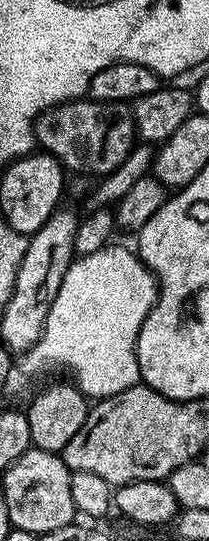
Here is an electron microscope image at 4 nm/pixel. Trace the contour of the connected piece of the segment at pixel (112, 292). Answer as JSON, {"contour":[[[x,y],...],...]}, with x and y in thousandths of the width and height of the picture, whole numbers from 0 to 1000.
{"contour":[[[555,449],[517,451],[507,458],[450,464],[445,470],[407,471],[402,475],[364,473],[354,477],[354,482],[344,482],[325,499],[311,501],[306,514],[292,519],[287,536],[273,538],[273,545],[254,553],[249,564],[234,567],[225,593],[211,597],[206,616],[191,619],[187,630],[172,632],[148,645],[134,645],[120,658],[105,662],[115,664],[110,682],[129,689],[225,689],[244,680],[325,682],[325,686],[359,695],[359,699],[349,699],[354,710],[383,719],[383,723],[392,723],[402,734],[421,738],[536,734],[579,723],[598,723],[617,715],[670,710],[675,699],[665,693],[665,673],[656,671],[646,636],[665,625],[675,604],[713,582],[713,575],[742,564],[742,551],[751,547],[751,521],[742,518],[742,508],[699,490],[684,488],[679,482],[670,482],[660,466],[627,462],[622,468],[617,462],[584,460],[579,455],[550,451]]]}

